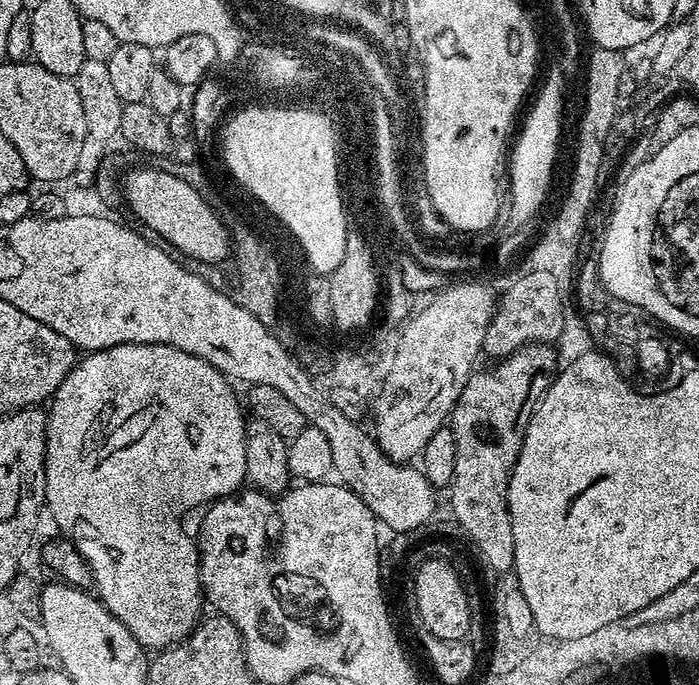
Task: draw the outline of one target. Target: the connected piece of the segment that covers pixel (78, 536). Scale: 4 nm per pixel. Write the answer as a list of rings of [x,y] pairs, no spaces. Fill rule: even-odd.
[[[119,344],[118,346],[110,346],[103,348],[97,352],[89,352],[83,358],[77,359],[76,364],[72,367],[72,372],[66,374],[66,378],[62,382],[62,386],[58,386],[56,395],[50,401],[50,407],[47,409],[48,426],[46,428],[46,450],[44,451],[44,473],[46,474],[46,486],[44,487],[44,503],[46,505],[47,515],[52,515],[54,523],[60,527],[59,535],[63,539],[68,540],[76,548],[76,553],[80,556],[84,563],[90,566],[92,571],[92,583],[94,585],[95,595],[103,602],[104,607],[110,610],[110,614],[114,614],[114,618],[118,618],[118,622],[122,622],[130,630],[130,634],[134,634],[134,638],[139,642],[145,650],[163,650],[171,648],[173,644],[179,644],[180,641],[187,639],[192,633],[192,629],[197,624],[201,623],[202,615],[200,616],[200,600],[202,604],[202,589],[200,586],[200,549],[197,541],[188,537],[188,532],[184,529],[184,515],[191,508],[203,509],[205,506],[222,500],[226,496],[230,496],[241,491],[242,485],[246,480],[246,412],[236,401],[236,396],[232,393],[233,385],[230,383],[229,377],[220,372],[214,366],[210,366],[210,362],[206,362],[202,358],[198,358],[194,354],[186,354],[186,350],[178,350],[169,344]]]

